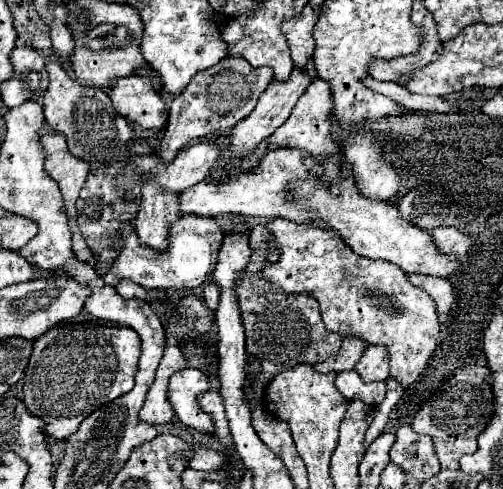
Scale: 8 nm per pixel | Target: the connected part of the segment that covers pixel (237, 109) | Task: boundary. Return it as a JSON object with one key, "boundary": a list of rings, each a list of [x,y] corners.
{"boundary":[[[226,56],[218,64],[198,72],[190,80],[188,88],[172,100],[168,110],[166,134],[162,138],[156,156],[164,160],[164,164],[170,164],[176,158],[176,154],[182,150],[182,146],[186,146],[190,140],[202,138],[206,134],[220,134],[236,126],[244,116],[252,112],[256,100],[260,98],[264,88],[268,88],[268,84],[272,82],[272,74],[274,72],[268,66],[250,68],[250,64],[242,64],[240,58],[232,58],[232,56]]]}

